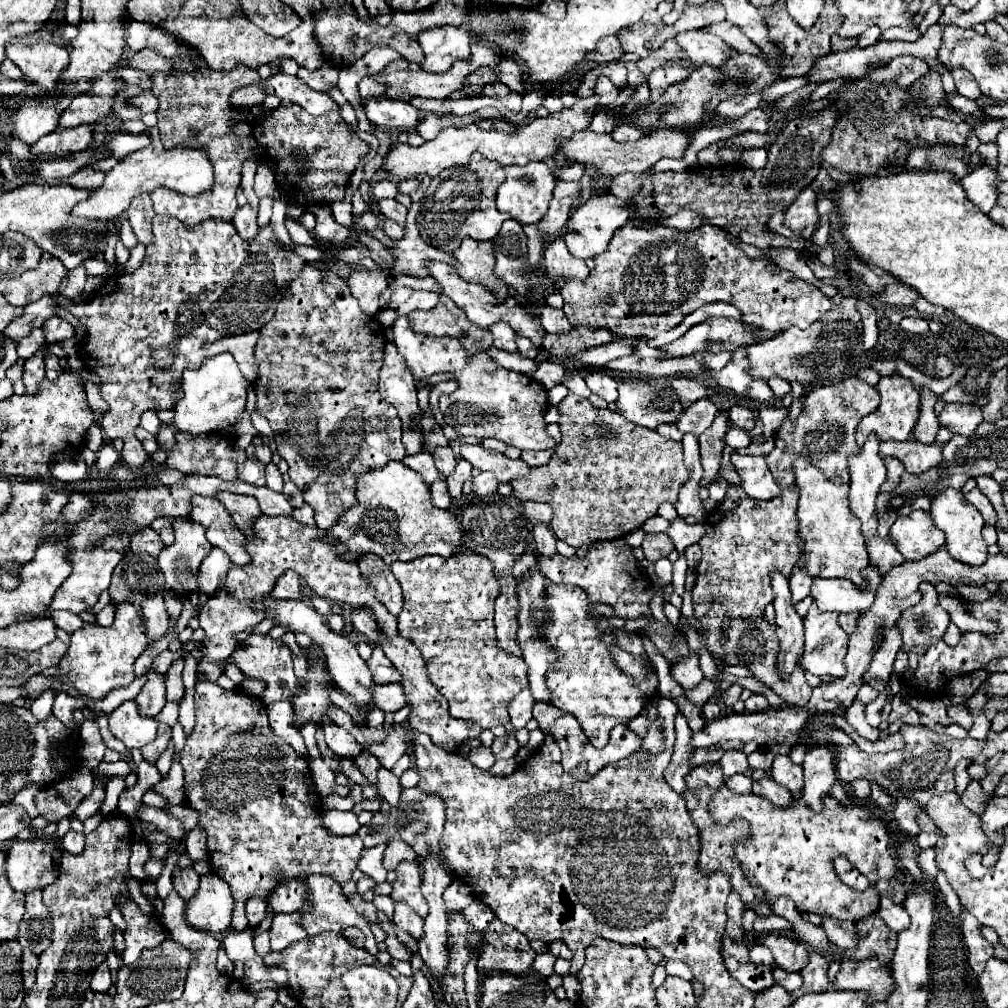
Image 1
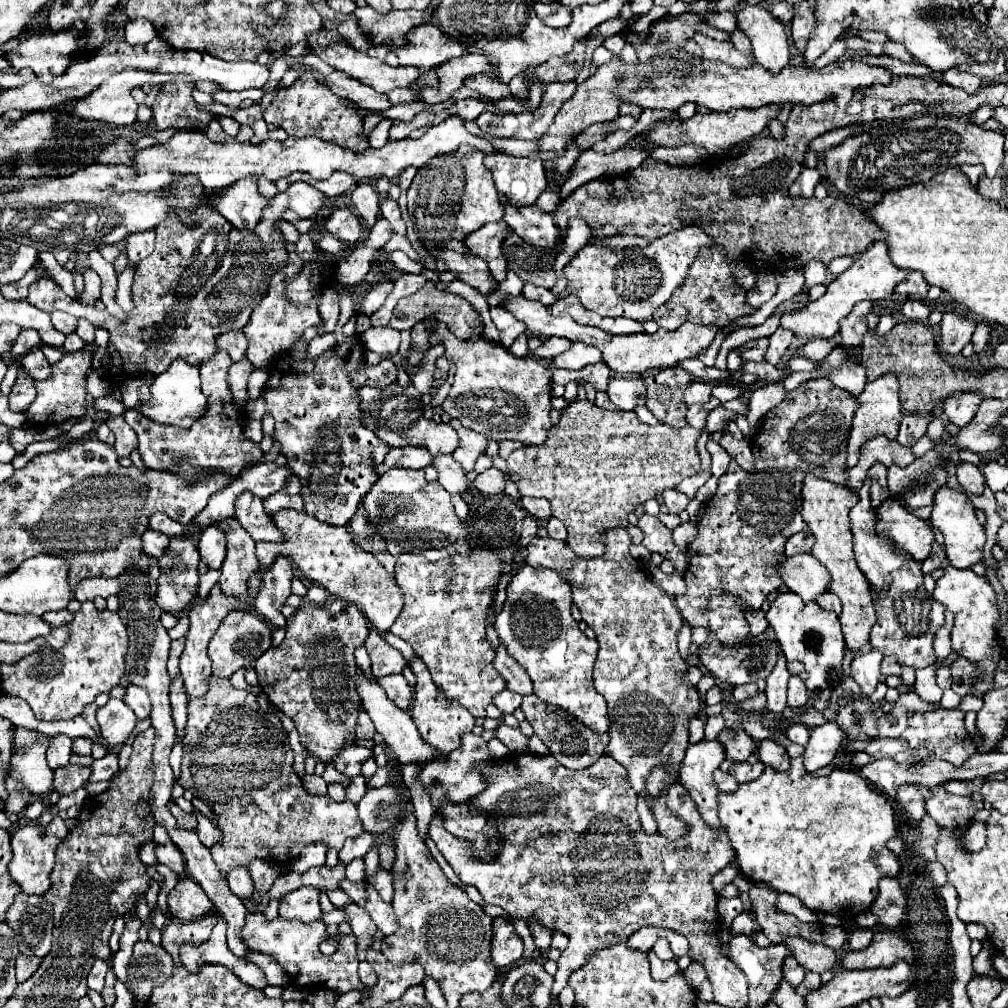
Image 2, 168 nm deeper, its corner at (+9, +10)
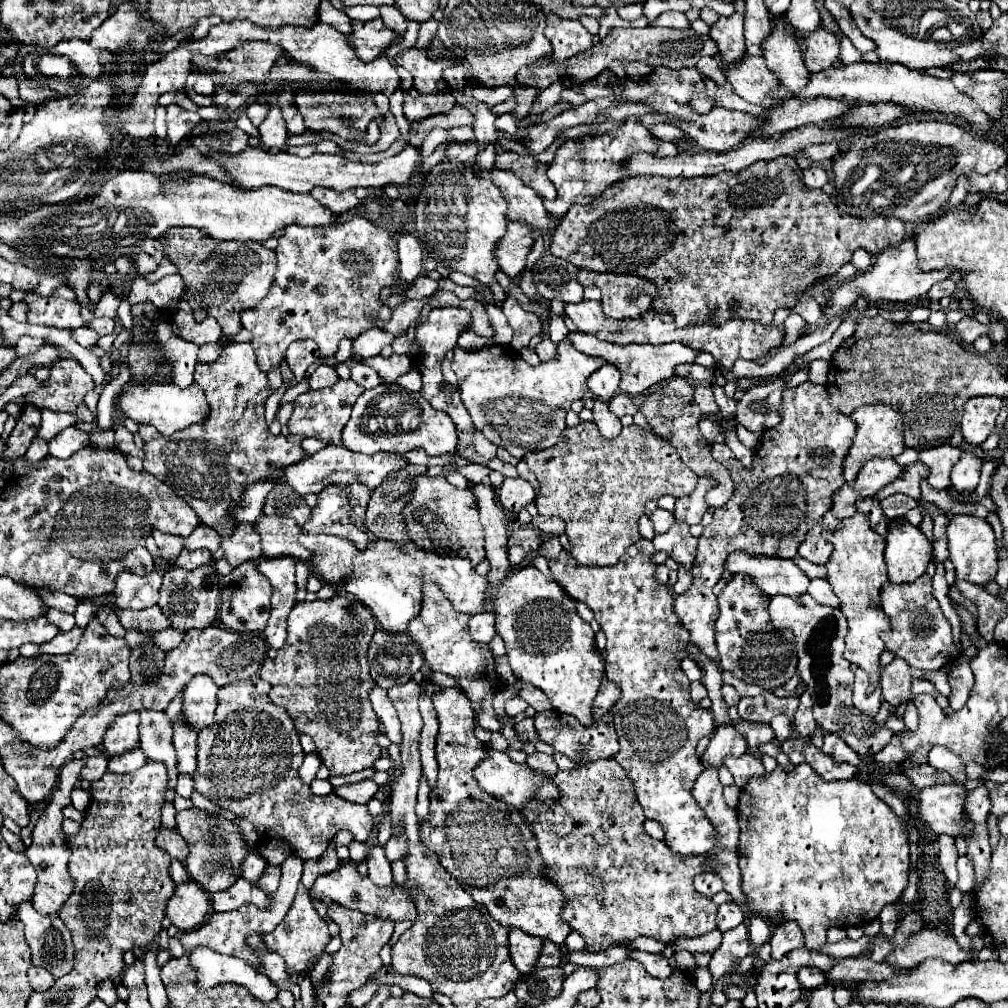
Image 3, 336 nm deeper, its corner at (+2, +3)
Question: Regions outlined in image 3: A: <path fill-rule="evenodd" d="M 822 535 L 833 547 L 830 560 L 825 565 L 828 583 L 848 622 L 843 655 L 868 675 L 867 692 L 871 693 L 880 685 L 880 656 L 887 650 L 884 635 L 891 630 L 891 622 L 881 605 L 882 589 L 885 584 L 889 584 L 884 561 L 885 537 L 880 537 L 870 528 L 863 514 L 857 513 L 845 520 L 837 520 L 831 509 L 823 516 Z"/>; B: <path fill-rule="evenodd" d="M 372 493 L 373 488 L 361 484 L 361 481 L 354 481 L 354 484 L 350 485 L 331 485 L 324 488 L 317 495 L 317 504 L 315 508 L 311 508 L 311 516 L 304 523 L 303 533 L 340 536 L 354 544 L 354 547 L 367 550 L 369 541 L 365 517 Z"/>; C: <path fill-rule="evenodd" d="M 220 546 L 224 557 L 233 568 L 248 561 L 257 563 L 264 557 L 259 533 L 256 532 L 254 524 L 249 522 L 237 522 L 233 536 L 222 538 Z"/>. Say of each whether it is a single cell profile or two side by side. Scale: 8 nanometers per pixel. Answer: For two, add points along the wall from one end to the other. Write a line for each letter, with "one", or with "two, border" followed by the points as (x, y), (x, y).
A: one
B: two, border (347, 485), (346, 498), (350, 508), (348, 514), (349, 521), (356, 528), (366, 532)
C: one

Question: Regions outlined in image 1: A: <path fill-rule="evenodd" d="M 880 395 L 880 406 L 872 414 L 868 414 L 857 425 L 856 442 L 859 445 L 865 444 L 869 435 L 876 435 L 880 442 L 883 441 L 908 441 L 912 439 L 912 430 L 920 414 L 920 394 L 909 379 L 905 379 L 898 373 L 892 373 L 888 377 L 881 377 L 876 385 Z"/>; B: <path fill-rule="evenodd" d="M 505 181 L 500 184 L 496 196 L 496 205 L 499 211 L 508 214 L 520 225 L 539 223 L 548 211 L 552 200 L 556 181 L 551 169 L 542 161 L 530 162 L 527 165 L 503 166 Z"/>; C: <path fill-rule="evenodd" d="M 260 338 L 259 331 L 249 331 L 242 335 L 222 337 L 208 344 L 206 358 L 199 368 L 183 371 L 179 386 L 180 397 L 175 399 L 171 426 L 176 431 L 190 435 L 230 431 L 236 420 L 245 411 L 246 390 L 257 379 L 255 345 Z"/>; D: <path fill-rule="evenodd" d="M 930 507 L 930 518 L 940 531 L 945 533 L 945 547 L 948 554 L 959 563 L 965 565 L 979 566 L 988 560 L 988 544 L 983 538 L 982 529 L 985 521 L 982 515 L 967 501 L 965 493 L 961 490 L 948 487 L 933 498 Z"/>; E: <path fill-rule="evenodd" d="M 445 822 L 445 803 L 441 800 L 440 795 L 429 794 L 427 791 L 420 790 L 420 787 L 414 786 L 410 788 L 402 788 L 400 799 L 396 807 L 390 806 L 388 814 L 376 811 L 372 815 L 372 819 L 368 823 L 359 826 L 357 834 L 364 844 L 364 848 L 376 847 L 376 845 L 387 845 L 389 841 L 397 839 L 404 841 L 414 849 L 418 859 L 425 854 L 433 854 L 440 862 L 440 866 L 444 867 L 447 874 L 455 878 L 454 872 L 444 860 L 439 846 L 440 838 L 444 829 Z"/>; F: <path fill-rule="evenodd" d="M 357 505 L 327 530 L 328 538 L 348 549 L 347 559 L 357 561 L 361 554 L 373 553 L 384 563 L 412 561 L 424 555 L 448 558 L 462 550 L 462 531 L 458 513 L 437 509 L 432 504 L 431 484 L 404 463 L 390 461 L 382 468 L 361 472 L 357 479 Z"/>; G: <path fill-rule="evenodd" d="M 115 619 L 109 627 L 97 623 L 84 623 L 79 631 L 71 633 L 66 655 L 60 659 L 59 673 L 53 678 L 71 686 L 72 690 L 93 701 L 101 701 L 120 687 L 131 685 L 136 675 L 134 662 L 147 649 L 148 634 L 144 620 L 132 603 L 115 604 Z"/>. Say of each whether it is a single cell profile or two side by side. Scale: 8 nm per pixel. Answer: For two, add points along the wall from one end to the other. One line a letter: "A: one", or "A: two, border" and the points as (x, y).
A: one
B: one
C: two, border (206, 357), (211, 357), (219, 352), (227, 352), (235, 361), (241, 374), (251, 383)
D: one
E: one
F: one
G: one

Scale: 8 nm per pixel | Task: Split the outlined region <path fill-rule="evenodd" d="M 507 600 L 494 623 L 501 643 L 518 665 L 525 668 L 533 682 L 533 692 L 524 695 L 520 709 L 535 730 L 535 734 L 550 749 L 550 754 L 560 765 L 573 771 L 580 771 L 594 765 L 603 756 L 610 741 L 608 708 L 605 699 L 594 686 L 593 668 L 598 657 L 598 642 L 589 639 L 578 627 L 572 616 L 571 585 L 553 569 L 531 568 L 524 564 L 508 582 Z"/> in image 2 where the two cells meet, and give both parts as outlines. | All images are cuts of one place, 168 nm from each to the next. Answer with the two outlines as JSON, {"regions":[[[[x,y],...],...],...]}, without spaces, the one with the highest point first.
{"regions":[[[[524,564],[516,575],[508,582],[507,600],[494,623],[501,643],[505,644],[508,653],[518,665],[525,668],[528,677],[533,682],[532,694],[548,705],[564,709],[567,713],[581,721],[585,727],[597,734],[608,733],[610,722],[605,699],[594,686],[593,668],[598,657],[598,642],[589,639],[578,627],[578,622],[572,616],[571,585],[560,577],[553,569],[545,567],[531,568]]],[[[534,694],[524,695],[520,709],[535,730],[535,734],[543,744],[550,749],[550,754],[557,759],[560,765],[573,771],[580,771],[594,765],[599,757],[603,756],[605,748],[610,741],[608,733],[597,734],[585,727],[581,721],[560,709],[560,707],[548,705],[540,701]]]]}

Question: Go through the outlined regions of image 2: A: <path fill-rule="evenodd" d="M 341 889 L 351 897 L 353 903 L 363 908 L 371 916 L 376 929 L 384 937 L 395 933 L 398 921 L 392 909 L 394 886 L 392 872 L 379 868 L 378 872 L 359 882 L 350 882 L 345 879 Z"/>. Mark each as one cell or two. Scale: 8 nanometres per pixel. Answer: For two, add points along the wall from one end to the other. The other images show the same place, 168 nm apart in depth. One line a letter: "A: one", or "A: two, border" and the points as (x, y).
A: two, border (366, 879), (376, 892), (391, 905)

